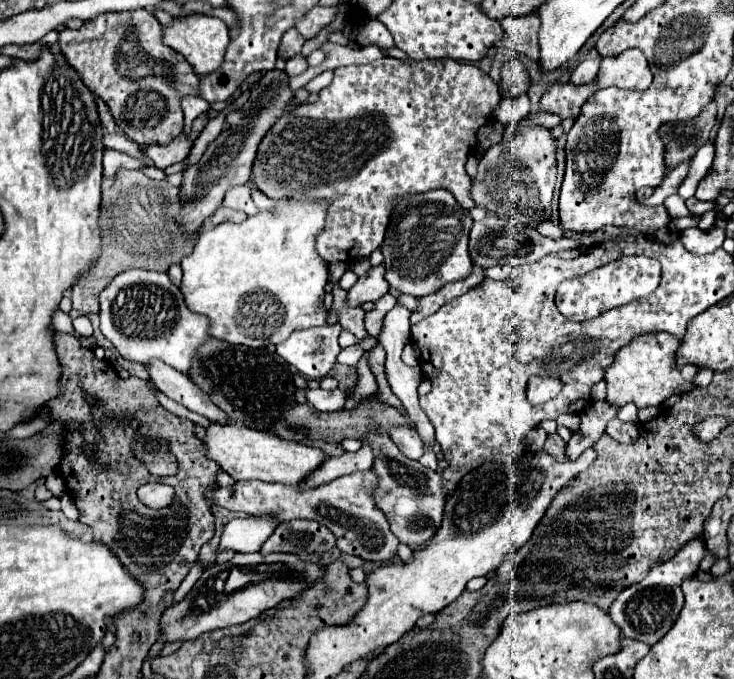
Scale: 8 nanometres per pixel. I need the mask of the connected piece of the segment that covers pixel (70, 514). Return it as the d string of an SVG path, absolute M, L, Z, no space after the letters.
M64 495L64 497L60 499L60 503L62 503L62 513L64 513L70 521L78 521L78 509L76 509L76 505L74 505L72 497Z

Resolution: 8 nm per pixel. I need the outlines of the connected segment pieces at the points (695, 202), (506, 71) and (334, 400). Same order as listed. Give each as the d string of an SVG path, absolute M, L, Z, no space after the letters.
M691 197L685 201L688 210L695 215L703 215L716 206L715 201L700 201L696 197Z
M506 63L504 69L502 69L502 77L504 77L504 91L510 93L512 97L518 97L518 95L526 93L528 87L530 87L528 75L526 75L522 65Z
M308 389L306 391L306 401L312 403L314 409L320 411L338 411L346 403L346 395L342 389L334 391L324 391L324 389Z

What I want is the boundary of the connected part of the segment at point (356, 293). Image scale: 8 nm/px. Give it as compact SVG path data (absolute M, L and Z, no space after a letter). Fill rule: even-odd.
M384 265L372 267L364 277L360 277L346 295L348 307L358 307L362 303L376 303L388 293L390 285L384 281Z

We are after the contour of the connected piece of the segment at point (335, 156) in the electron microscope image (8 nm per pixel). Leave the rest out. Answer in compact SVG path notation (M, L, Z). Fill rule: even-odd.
M382 57L378 61L372 61L368 65L348 65L348 67L340 67L334 71L334 79L332 83L320 91L318 101L316 103L308 103L308 105L300 105L296 109L286 111L272 127L270 131L264 135L264 139L258 145L258 153L252 165L252 177L250 181L256 185L258 191L262 191L266 197L270 199L304 199L304 201L328 201L328 209L326 209L326 225L324 229L316 235L316 243L318 243L318 253L326 263L332 261L344 261L350 263L350 259L358 259L358 257L370 257L384 241L384 233L386 233L386 225L388 225L388 217L392 213L392 199L398 195L412 195L412 193L426 193L430 189L448 189L456 201L460 201L460 205L464 205L464 209L472 209L472 199L470 199L470 177L464 169L466 159L470 155L470 151L476 147L476 131L480 127L484 127L494 113L494 105L500 103L500 93L498 93L498 85L484 73L480 71L476 65L472 63L458 63L452 59L426 59L426 61L400 61L400 59L392 59L392 57Z

